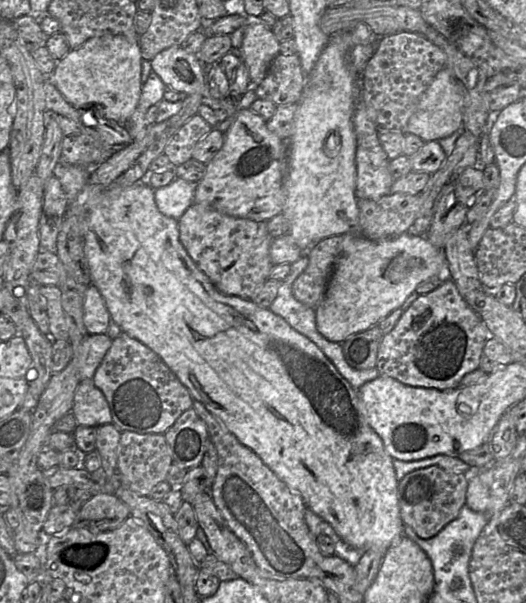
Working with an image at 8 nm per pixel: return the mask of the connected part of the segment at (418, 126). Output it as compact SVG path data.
M444 67L422 93L414 113L408 120L405 133L420 137L424 142L449 137L463 126L463 95L451 71Z

